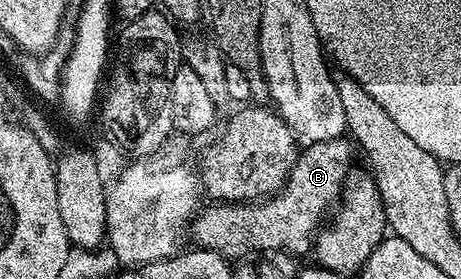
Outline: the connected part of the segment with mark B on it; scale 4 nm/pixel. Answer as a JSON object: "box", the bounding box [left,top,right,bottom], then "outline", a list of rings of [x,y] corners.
{"box":[189,137,357,261],"outline":[[[347,137],[307,143],[300,150],[299,160],[293,165],[285,185],[276,195],[262,201],[219,201],[211,205],[215,207],[204,206],[189,228],[190,238],[195,238],[194,246],[221,253],[231,261],[253,250],[264,253],[287,251],[296,257],[303,257],[306,251],[308,254],[312,250],[321,224],[342,196],[347,174],[353,170],[354,163],[351,162],[355,159],[355,151],[357,155],[356,144]]]}

